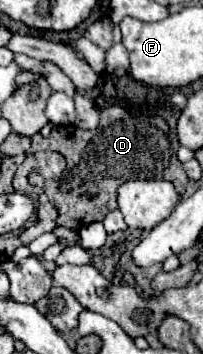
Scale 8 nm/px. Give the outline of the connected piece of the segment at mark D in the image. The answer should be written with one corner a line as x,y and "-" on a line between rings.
119,104
103,110
101,122
95,130
53,126
47,138
41,136
41,150
59,152
67,160
67,168
61,178
55,180
55,190
49,190
49,200
59,212
57,222
65,228
83,228
91,222
103,220
107,212
117,208
117,186
129,178
163,178
173,182
179,194
183,194
187,186
187,174
177,158
177,136
171,134
169,124
161,116
145,116
145,120
131,116

